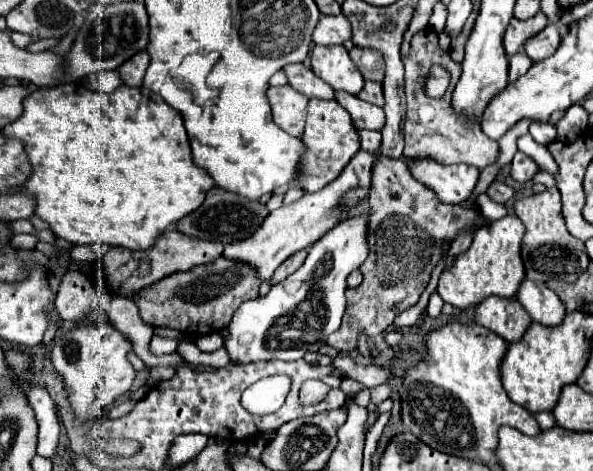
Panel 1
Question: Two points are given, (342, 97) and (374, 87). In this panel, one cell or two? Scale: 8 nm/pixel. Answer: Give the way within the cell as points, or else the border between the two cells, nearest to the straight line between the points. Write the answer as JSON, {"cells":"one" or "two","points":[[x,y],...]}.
{"cells":"two","points":[[358,95],[358,98],[360,98],[360,100],[364,100],[364,102],[369,102],[374,106],[379,106],[380,108],[383,108]]}

